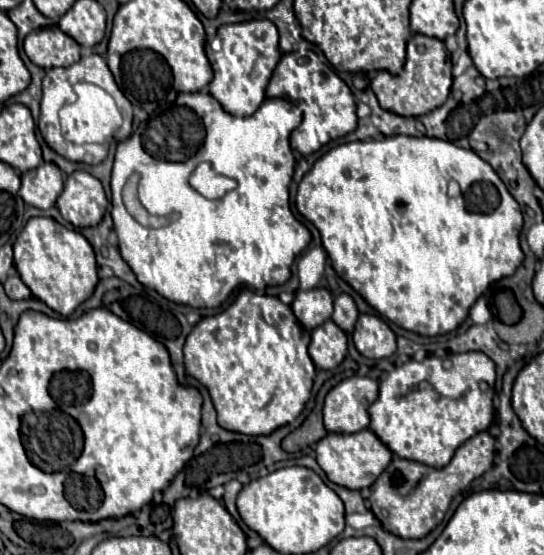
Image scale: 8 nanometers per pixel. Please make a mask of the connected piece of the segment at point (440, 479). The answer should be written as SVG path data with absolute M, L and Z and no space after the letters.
M487 431L465 441L455 451L451 463L441 469L423 465L419 461L393 457L389 467L371 485L371 497L369 497L371 511L383 523L383 527L389 529L391 533L397 533L397 537L403 539L425 537L435 525L443 521L451 505L451 499L493 465L493 457L495 457L495 437L491 437Z

